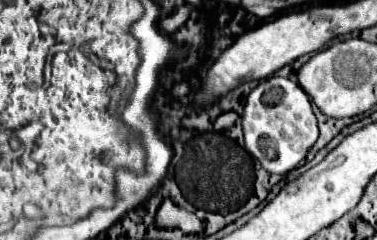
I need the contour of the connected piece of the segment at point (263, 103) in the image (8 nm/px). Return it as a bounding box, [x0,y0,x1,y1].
[242,77,318,175]

